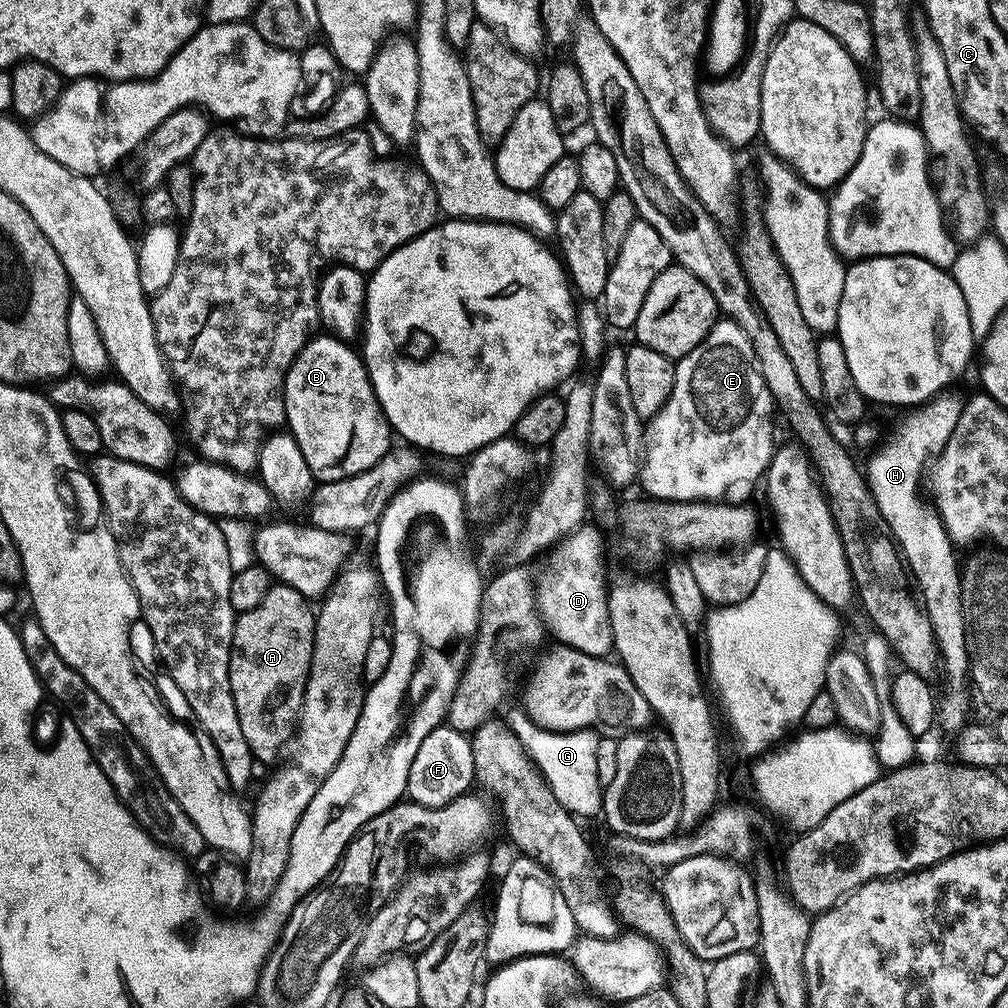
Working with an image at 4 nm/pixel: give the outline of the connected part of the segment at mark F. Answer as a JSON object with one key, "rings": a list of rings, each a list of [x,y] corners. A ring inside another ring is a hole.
{"rings":[[[441,726],[430,730],[414,762],[410,762],[407,799],[426,807],[444,807],[447,803],[467,793],[476,780],[474,754],[465,733],[460,733],[456,726]],[[452,727],[452,728],[448,728]]]}

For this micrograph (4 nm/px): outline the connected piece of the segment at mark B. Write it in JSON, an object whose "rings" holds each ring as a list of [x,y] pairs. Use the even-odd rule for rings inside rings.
{"rings":[[[316,334],[309,339],[308,343],[304,345],[304,349],[301,350],[294,358],[294,362],[288,368],[288,373],[284,379],[284,419],[286,421],[287,431],[298,442],[298,450],[302,450],[302,458],[306,458],[306,466],[310,466],[310,474],[313,481],[334,482],[335,480],[348,479],[352,475],[362,474],[363,471],[370,470],[380,459],[386,455],[393,447],[394,433],[392,427],[388,425],[388,419],[384,416],[384,411],[380,408],[378,398],[374,394],[372,389],[372,383],[368,377],[368,371],[364,365],[361,353],[352,349],[351,343],[337,340],[335,336],[331,334]]]}

